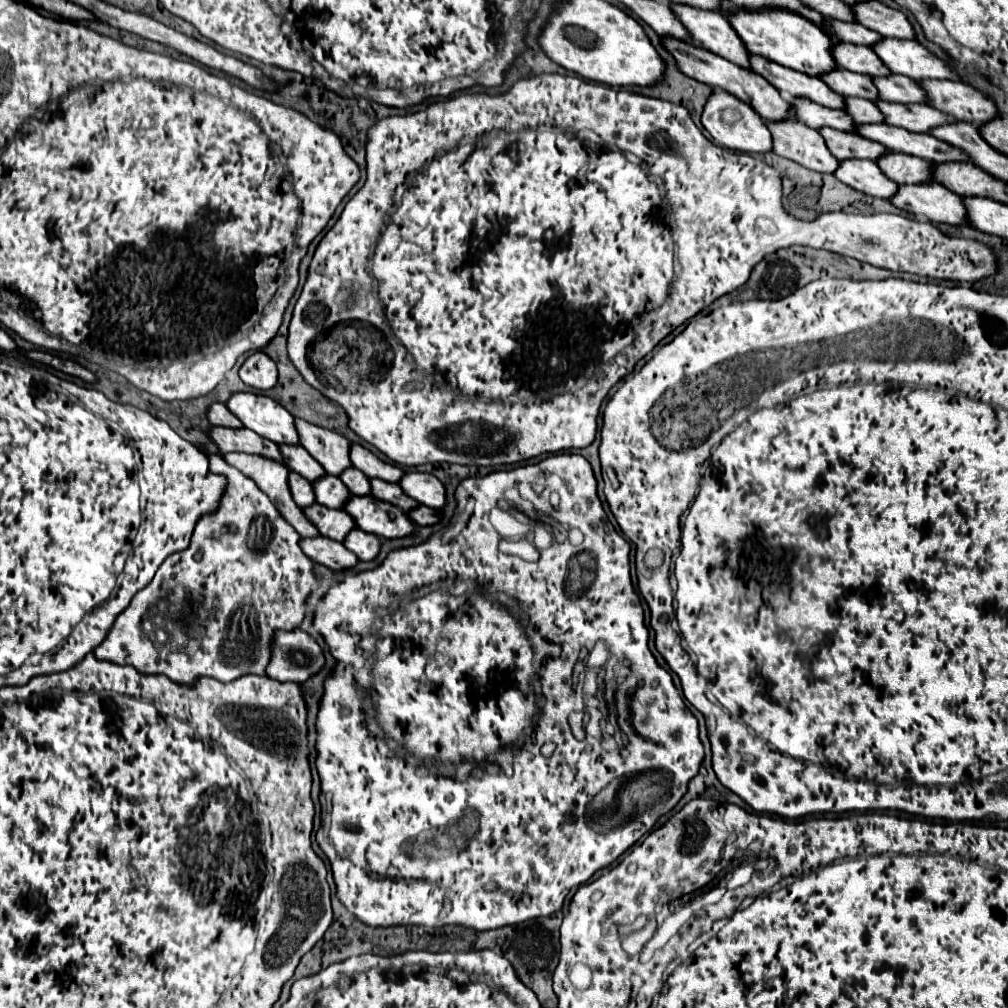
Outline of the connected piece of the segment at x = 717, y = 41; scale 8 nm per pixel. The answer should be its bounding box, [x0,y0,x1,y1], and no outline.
[670,4,750,66]

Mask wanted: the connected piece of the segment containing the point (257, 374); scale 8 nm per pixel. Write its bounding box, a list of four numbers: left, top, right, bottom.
[240,352,278,390]

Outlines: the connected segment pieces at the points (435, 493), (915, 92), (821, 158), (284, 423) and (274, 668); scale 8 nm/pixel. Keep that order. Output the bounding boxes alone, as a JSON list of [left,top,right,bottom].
[[398,472,446,508],[874,74,926,104],[766,120,838,174],[226,392,298,444],[266,628,324,682]]

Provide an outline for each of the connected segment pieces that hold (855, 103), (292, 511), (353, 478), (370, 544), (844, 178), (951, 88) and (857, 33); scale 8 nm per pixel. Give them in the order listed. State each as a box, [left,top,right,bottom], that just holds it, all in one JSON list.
[[846,96,882,124],[224,452,318,538],[340,466,370,496],[344,528,380,560],[834,160,898,200],[922,80,998,124],[824,20,882,46]]

